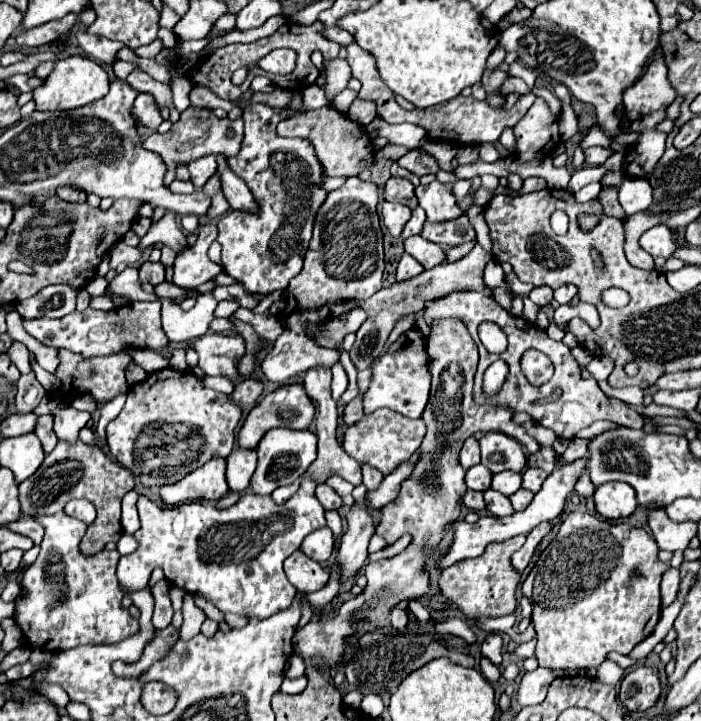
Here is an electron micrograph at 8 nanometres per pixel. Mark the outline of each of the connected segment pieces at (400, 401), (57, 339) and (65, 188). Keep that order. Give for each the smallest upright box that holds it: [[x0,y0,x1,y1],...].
[[362,327,432,419],[24,301,168,357],[56,185,86,203]]

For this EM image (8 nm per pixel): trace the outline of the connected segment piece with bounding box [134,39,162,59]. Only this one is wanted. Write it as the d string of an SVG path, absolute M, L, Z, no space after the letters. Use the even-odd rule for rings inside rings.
M156 39L152 45L148 45L148 47L140 47L138 51L134 51L138 57L146 57L146 59L154 59L158 53L160 53L160 49L162 49L162 41L160 39Z

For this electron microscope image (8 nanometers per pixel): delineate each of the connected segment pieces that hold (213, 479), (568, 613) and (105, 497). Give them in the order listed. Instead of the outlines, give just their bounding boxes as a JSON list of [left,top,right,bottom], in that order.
[[158,457,230,507],[522,511,670,669],[20,439,136,557]]

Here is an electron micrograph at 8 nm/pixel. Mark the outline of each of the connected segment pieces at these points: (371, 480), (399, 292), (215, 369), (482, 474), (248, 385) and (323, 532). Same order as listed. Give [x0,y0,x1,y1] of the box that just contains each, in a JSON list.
[[360,465,384,489],[350,243,492,371],[190,333,246,381],[466,465,492,491],[232,377,262,405],[300,527,334,563]]

